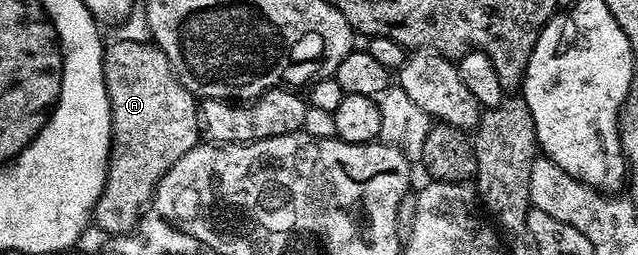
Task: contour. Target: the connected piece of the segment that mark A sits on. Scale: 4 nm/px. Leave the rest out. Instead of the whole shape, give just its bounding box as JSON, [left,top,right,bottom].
[92,40,200,236]

